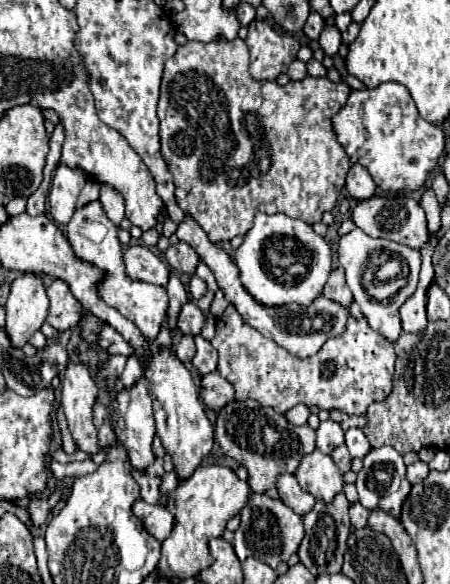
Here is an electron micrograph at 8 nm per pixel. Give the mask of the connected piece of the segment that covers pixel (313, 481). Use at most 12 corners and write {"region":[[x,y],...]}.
{"region":[[319,449],[307,453],[295,477],[315,499],[333,501],[343,475]]}

